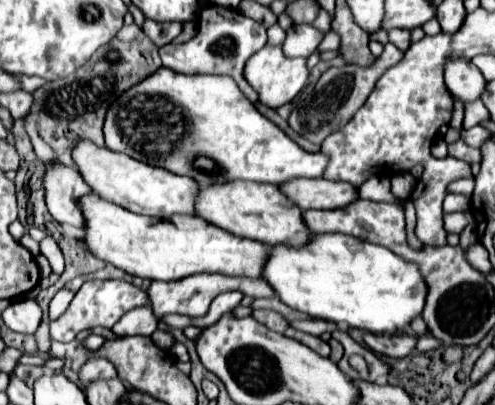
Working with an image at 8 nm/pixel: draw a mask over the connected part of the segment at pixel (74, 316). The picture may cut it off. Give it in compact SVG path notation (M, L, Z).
M90 280L90 282L84 282L84 286L76 292L68 310L58 320L50 322L50 336L52 340L58 340L58 342L72 342L80 330L88 330L96 326L112 328L128 310L132 310L134 306L138 308L148 304L150 304L148 294L126 280Z

